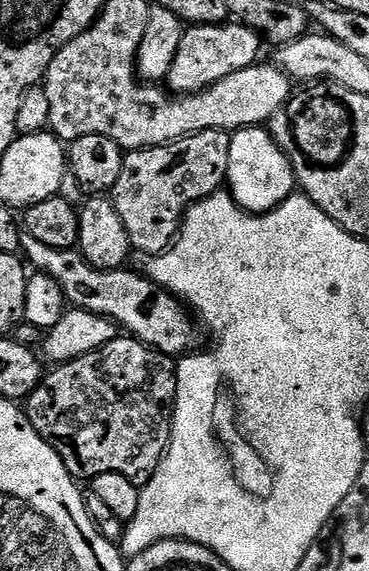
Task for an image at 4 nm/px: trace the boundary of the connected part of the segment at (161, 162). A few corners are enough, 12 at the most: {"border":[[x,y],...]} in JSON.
{"border":[[231,135],[124,154],[109,197],[138,254],[227,183]]}

